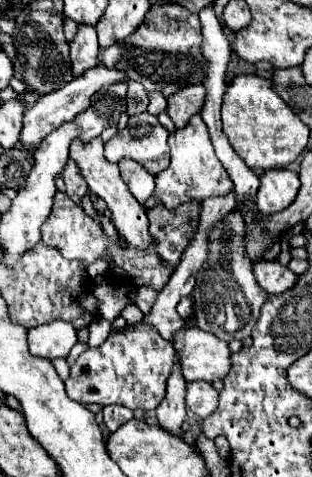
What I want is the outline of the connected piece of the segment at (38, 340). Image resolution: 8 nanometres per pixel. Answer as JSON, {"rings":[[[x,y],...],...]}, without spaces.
{"rings":[[[52,321],[28,329],[28,347],[32,355],[44,359],[66,357],[76,343],[76,329],[64,321]]]}

